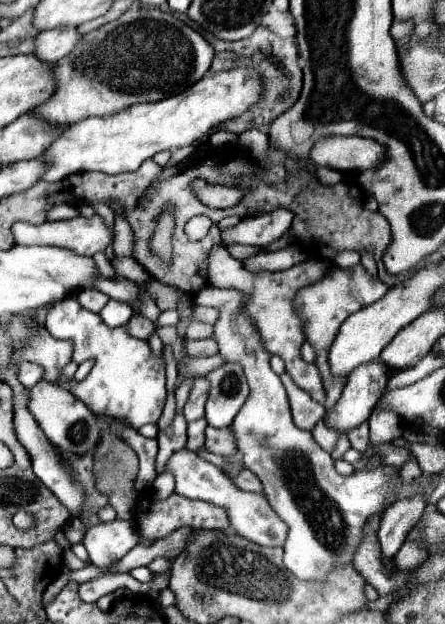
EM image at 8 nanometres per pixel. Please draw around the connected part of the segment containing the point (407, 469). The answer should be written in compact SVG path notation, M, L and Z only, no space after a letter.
M411 457L411 459L409 459L405 465L403 465L401 475L403 475L403 483L415 483L415 479L423 475L423 471L419 469L419 465L417 465L415 457Z

